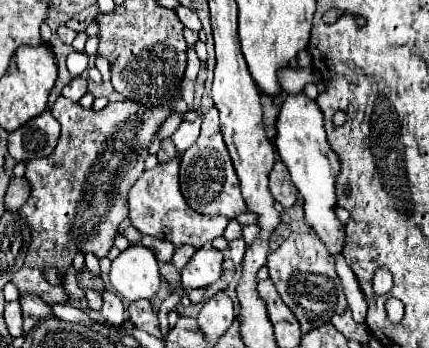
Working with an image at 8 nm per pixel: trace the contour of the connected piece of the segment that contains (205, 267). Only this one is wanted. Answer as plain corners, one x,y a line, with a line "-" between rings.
200,248
182,270
182,288
206,288
222,276
222,252
216,248

